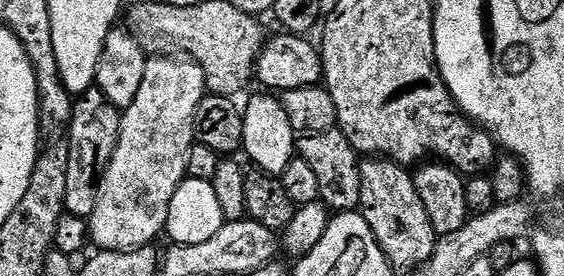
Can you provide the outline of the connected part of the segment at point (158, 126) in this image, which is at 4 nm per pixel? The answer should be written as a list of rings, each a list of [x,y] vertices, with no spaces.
[[[167,56],[146,59],[139,94],[122,111],[119,142],[101,179],[95,210],[87,217],[94,249],[135,252],[150,247],[153,239],[165,232],[171,198],[187,179],[187,158],[195,143],[195,110],[206,94],[203,70],[192,60]]]

